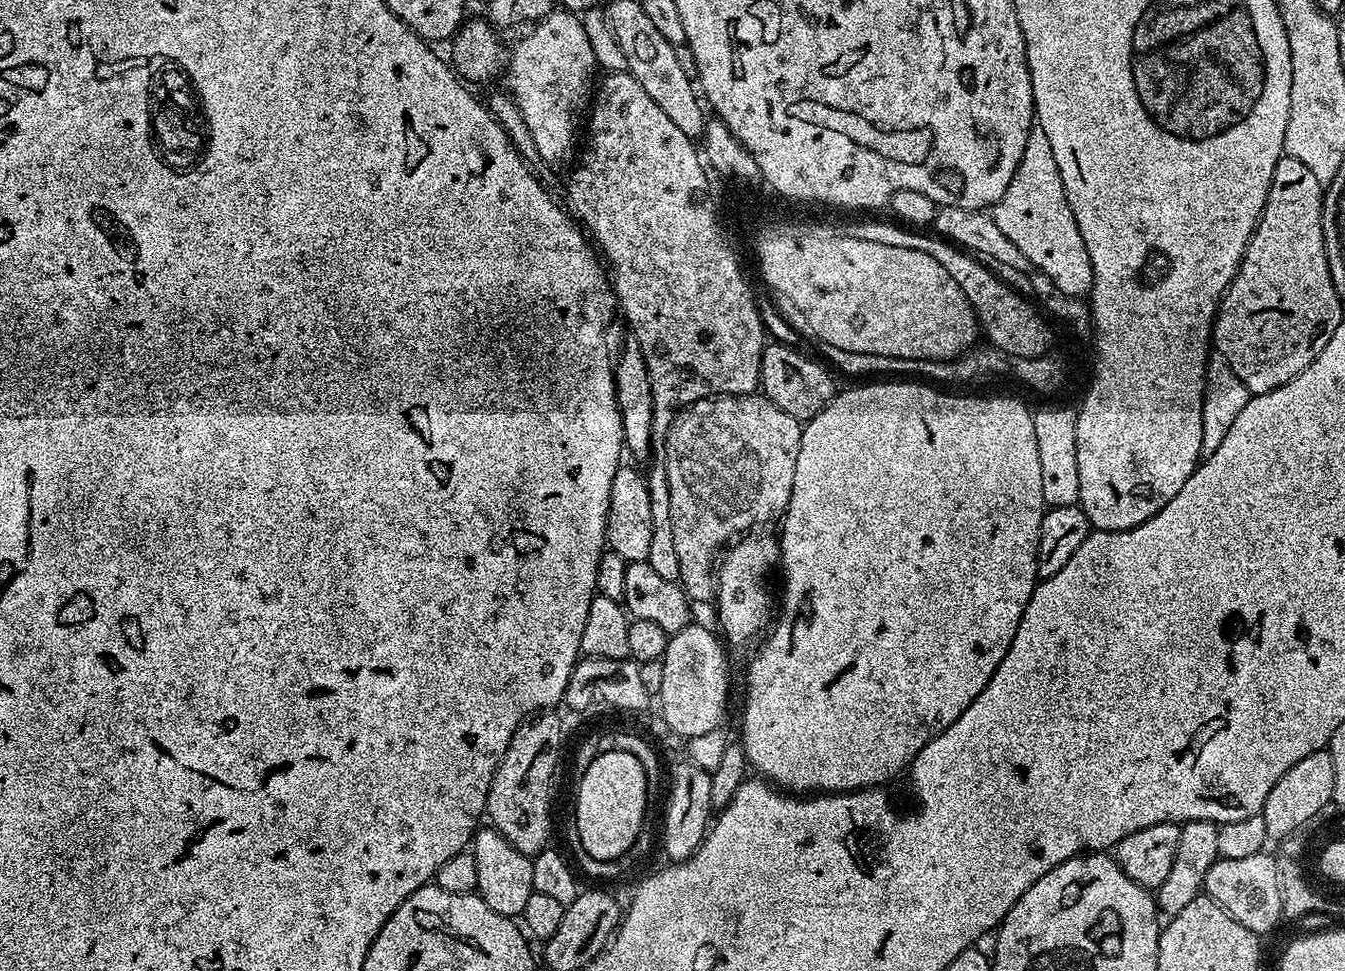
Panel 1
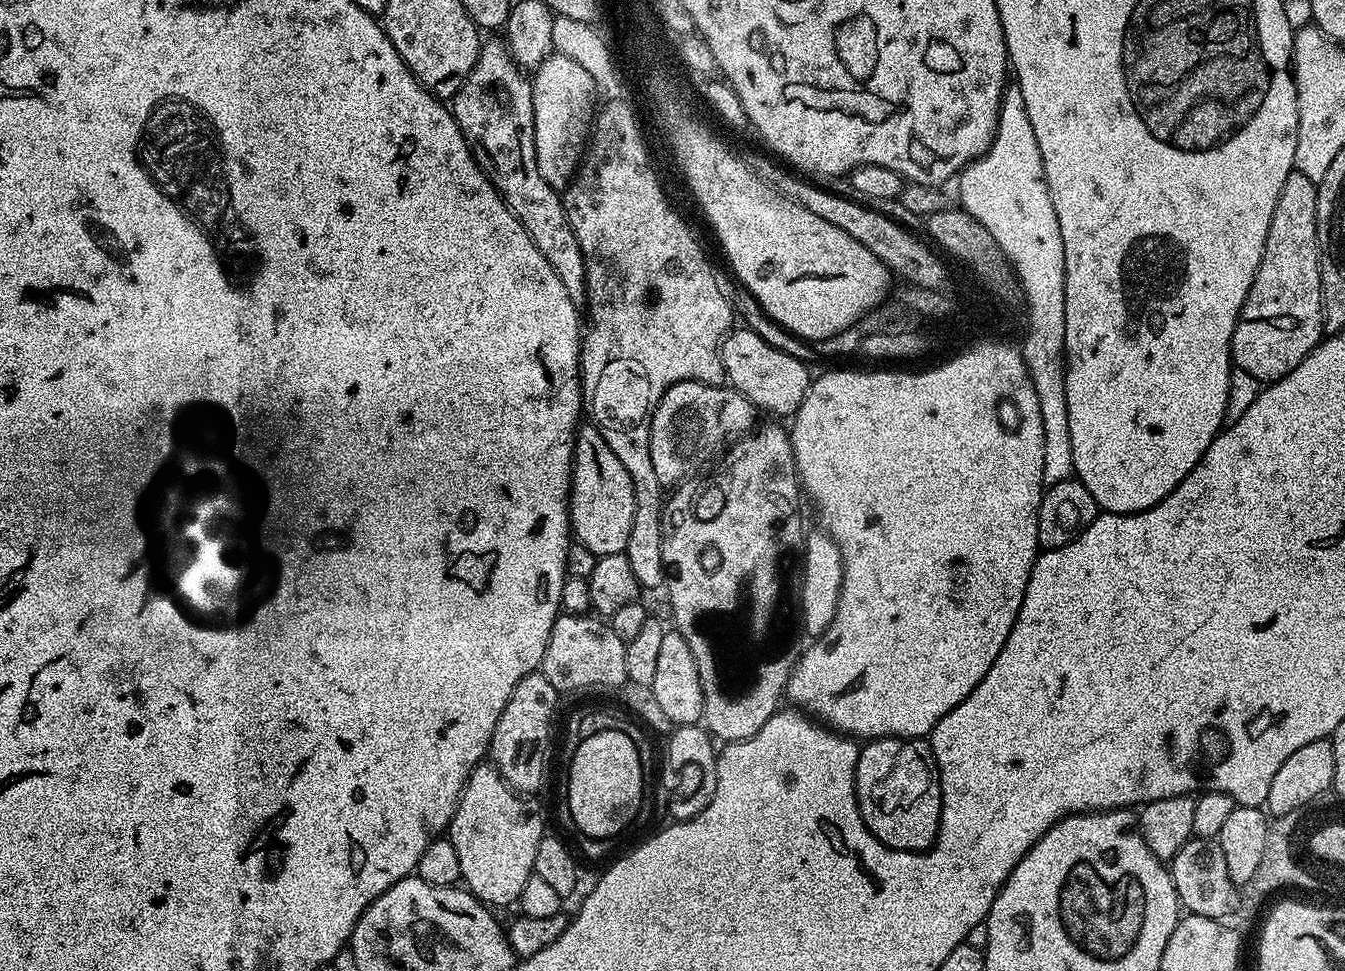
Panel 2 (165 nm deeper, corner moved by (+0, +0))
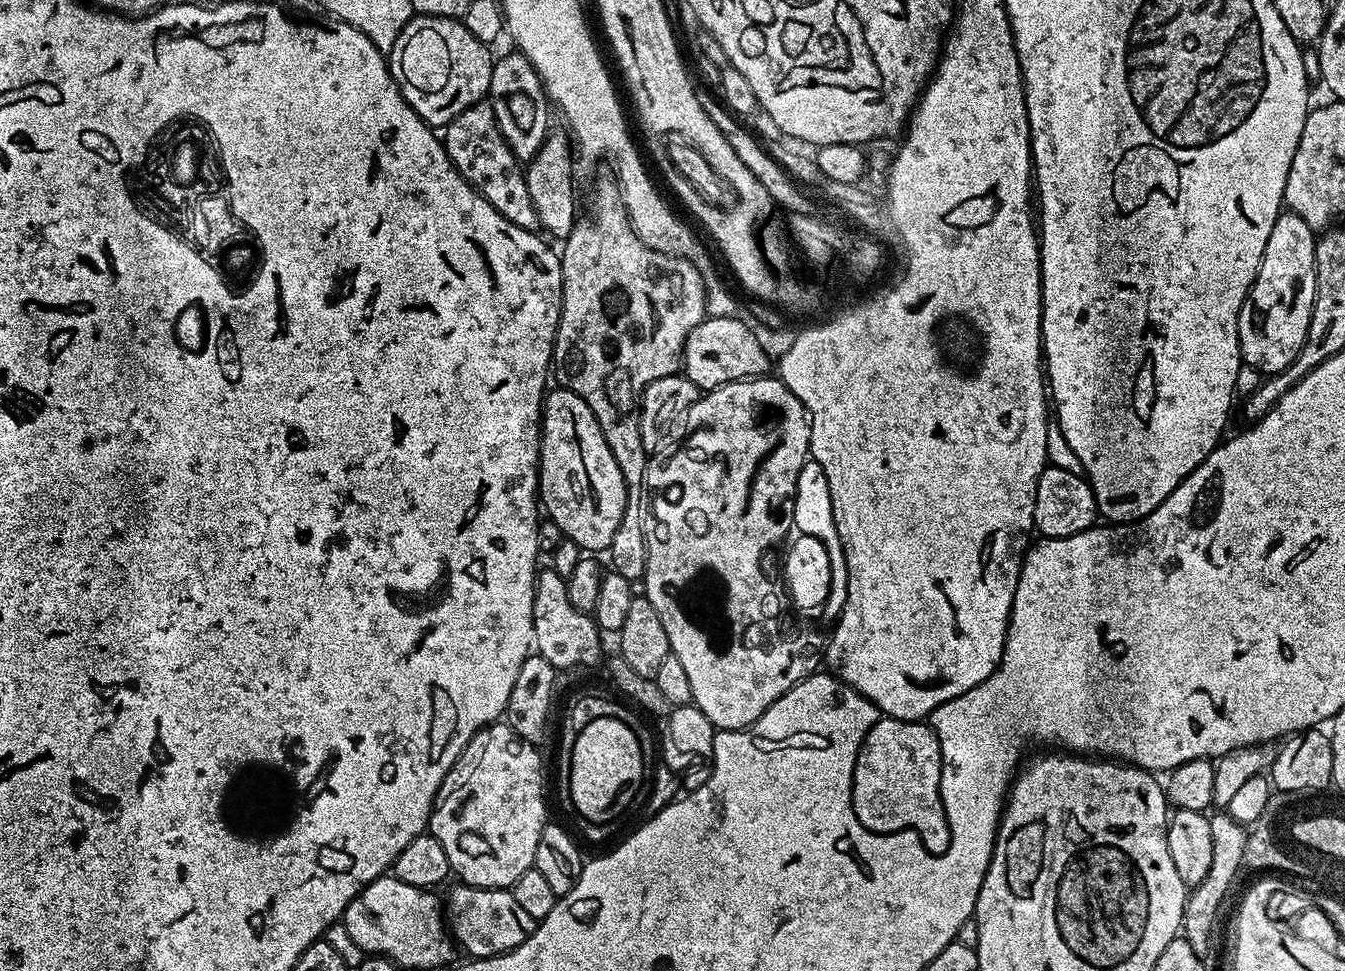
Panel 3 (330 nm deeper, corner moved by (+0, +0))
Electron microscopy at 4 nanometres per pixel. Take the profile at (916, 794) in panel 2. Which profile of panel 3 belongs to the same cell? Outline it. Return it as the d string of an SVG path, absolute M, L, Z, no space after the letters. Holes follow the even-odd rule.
M881 715L866 734L854 762L852 779L852 809L871 832L891 834L894 832L913 832L918 834L922 846L930 854L946 854L952 841L952 826L946 811L946 800L940 797L940 779L945 779L942 770L940 738L927 723L918 720L899 720L893 716Z

